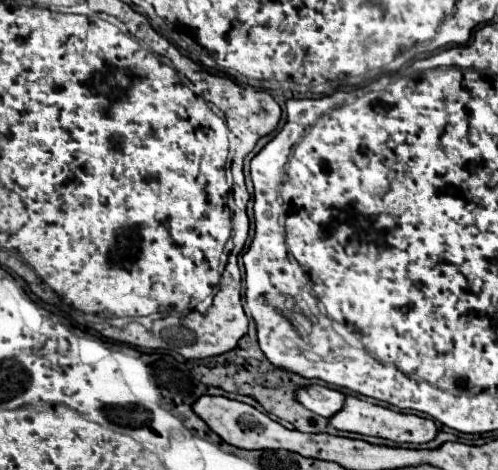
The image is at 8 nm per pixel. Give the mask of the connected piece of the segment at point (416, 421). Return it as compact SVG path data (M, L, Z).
M346 395L344 405L338 413L328 417L328 423L340 431L352 431L352 433L362 433L362 435L374 435L382 439L392 439L396 443L428 443L436 437L436 423L428 417L420 417L414 413L402 413L394 411L390 407L374 405L370 401L364 401L358 395Z

